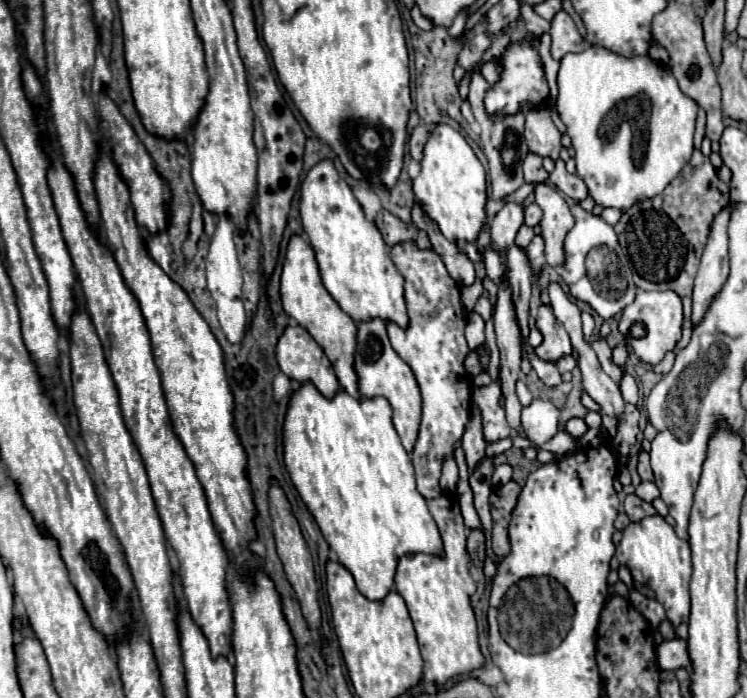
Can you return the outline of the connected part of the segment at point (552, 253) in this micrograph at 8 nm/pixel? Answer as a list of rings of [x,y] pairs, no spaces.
[[[547,183],[535,187],[535,203],[543,209],[541,237],[545,241],[547,265],[561,265],[563,263],[563,241],[565,241],[565,235],[573,229],[575,219],[563,195]]]

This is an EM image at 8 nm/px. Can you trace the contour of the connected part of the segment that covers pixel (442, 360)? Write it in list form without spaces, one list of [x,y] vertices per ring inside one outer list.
[[[403,241],[391,247],[391,259],[405,277],[409,327],[403,329],[397,323],[387,321],[387,333],[397,355],[411,367],[423,395],[423,417],[411,461],[419,493],[425,499],[433,499],[441,495],[441,463],[447,455],[453,455],[453,445],[461,439],[471,413],[471,377],[463,365],[469,353],[463,335],[467,313],[461,303],[459,285],[447,273],[441,257],[433,249],[423,251],[413,241]]]

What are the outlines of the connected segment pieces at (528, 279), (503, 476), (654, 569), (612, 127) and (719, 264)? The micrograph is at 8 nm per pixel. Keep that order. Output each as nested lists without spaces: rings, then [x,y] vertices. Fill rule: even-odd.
[[[511,245],[507,249],[507,267],[509,267],[509,281],[513,289],[513,303],[517,311],[521,337],[527,341],[529,337],[527,311],[529,311],[529,299],[531,299],[531,287],[533,287],[533,271],[531,271],[525,251]]]
[[[509,465],[495,467],[495,471],[493,471],[493,487],[497,489],[497,487],[505,485],[507,481],[511,481],[511,467]]]
[[[645,517],[637,523],[631,523],[623,531],[623,539],[617,545],[617,559],[621,565],[627,565],[633,579],[651,587],[665,607],[667,619],[679,627],[681,623],[689,621],[691,613],[691,599],[689,599],[689,581],[691,581],[691,549],[689,543],[679,539],[673,527],[661,517]]]
[[[587,47],[583,53],[569,53],[561,59],[557,77],[559,97],[557,113],[567,125],[567,135],[573,141],[577,175],[585,181],[589,195],[599,207],[631,209],[643,199],[651,199],[669,185],[683,169],[693,153],[693,131],[697,119],[697,103],[685,97],[671,71],[649,57],[625,59],[603,47]]]
[[[731,207],[723,209],[711,225],[705,253],[701,257],[699,273],[693,289],[693,313],[691,323],[697,327],[705,317],[711,301],[717,297],[729,277],[729,255],[727,255],[727,221]]]

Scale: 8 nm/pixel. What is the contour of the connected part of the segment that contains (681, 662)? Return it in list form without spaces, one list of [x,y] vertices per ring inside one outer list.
[[[683,639],[663,641],[657,649],[657,663],[663,671],[677,671],[681,667],[689,667],[691,659],[687,653],[687,643]]]

